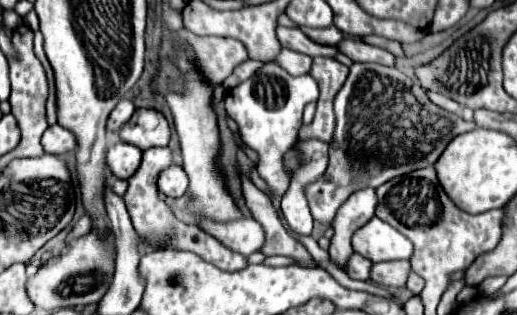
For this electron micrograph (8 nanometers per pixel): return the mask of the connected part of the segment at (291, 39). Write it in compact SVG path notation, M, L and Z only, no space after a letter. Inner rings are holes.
M278 27L278 39L282 43L282 47L310 55L310 57L336 57L338 55L338 47L330 47L330 45L320 45L312 39L308 39L300 29L290 29L290 27Z

